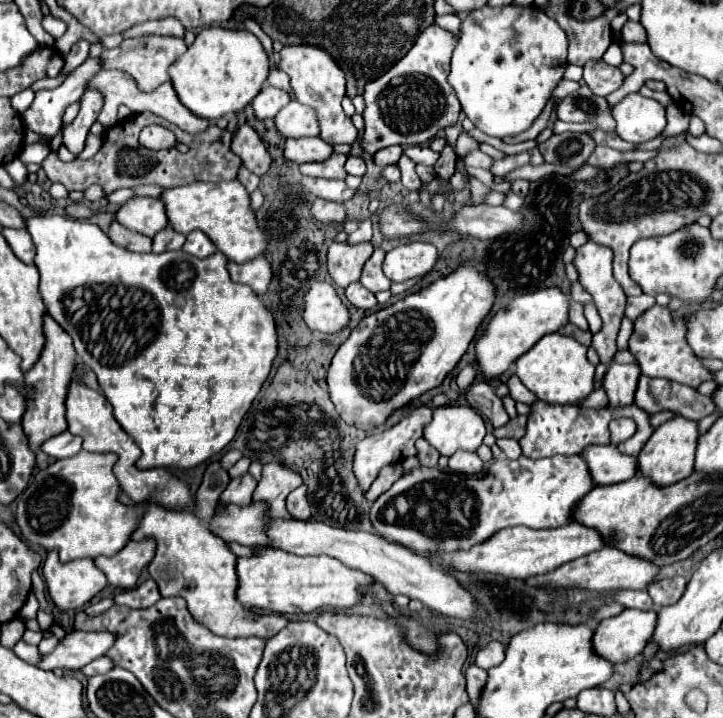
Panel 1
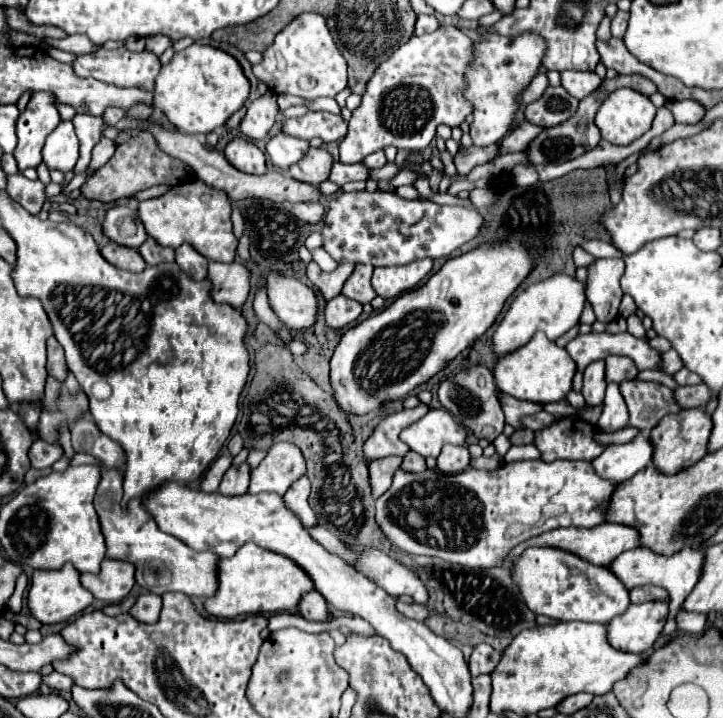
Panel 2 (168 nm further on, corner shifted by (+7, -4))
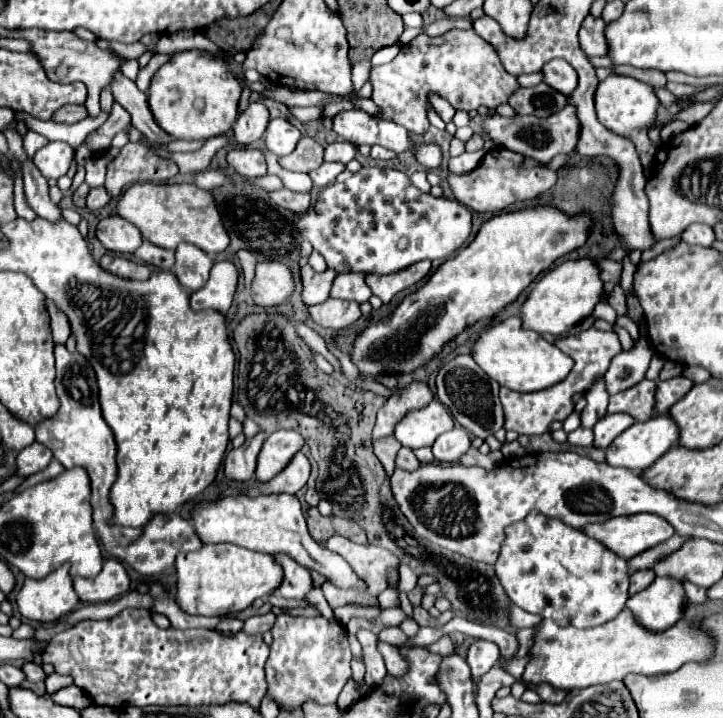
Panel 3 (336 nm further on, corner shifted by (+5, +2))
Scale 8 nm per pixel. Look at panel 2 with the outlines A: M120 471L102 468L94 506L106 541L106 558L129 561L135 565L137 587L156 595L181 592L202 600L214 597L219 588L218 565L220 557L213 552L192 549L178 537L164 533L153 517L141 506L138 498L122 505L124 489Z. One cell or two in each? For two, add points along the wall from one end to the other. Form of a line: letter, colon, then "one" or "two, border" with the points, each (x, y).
A: one

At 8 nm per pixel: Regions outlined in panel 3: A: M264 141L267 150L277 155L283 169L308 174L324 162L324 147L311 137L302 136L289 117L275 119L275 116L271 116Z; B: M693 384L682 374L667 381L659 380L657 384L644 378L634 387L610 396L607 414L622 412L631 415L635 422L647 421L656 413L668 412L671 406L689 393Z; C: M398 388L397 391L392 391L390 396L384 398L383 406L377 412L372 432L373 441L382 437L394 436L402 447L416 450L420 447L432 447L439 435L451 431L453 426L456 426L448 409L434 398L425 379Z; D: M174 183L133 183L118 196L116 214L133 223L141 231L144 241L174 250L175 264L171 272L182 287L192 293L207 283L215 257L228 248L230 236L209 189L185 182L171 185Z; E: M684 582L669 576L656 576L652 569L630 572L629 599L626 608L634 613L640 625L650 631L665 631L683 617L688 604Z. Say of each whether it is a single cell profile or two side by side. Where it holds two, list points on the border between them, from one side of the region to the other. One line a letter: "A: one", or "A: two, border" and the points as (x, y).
A: two, border (301, 135), (294, 149), (278, 158)
B: two, border (656, 384), (652, 405), (656, 412)
C: two, border (434, 399), (422, 407), (409, 410), (394, 425), (393, 435)
D: two, border (173, 249), (182, 242), (189, 242), (214, 257)
E: two, border (655, 575), (645, 588), (630, 596)

